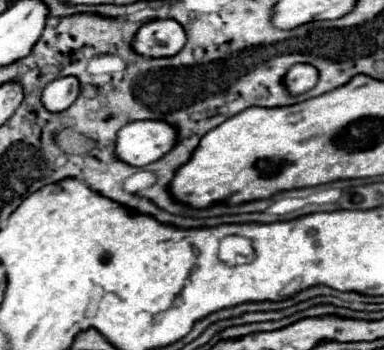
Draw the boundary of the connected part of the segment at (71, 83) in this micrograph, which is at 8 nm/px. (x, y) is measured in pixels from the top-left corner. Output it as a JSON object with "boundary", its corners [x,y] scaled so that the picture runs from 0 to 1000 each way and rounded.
{"boundary":[[[161,220],[115,249],[109,294],[130,323],[156,323],[182,306],[208,266],[208,237],[198,220]]]}

